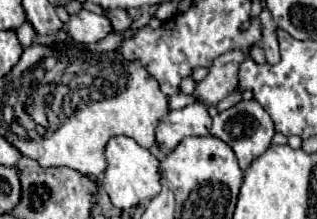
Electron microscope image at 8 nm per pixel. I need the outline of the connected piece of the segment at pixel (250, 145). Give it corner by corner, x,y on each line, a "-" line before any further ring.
253,100
237,102
229,110
219,112
213,118
213,126
211,126
211,136
223,140
235,152
241,170
247,170
249,164
271,146
273,134
275,134
275,130
273,130
273,122
269,118
269,114
265,114
265,110
261,106
257,106
257,102
253,102

